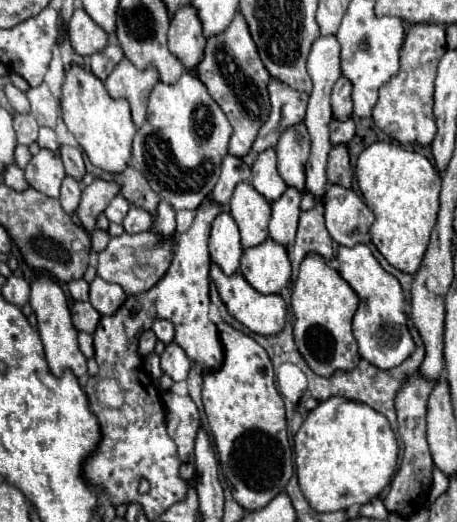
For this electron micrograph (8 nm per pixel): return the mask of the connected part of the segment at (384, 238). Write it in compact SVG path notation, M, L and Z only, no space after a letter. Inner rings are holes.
M374 142L358 156L356 180L376 216L370 228L372 244L396 270L414 274L430 244L430 232L438 216L440 176L436 168L420 152L404 150L398 144Z

